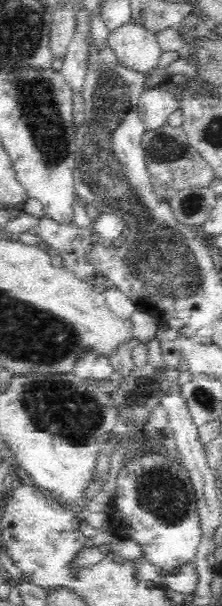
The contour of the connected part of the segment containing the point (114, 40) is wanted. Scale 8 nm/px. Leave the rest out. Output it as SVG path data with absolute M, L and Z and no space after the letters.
M131 21L112 31L107 43L118 65L147 75L162 52L154 34Z

